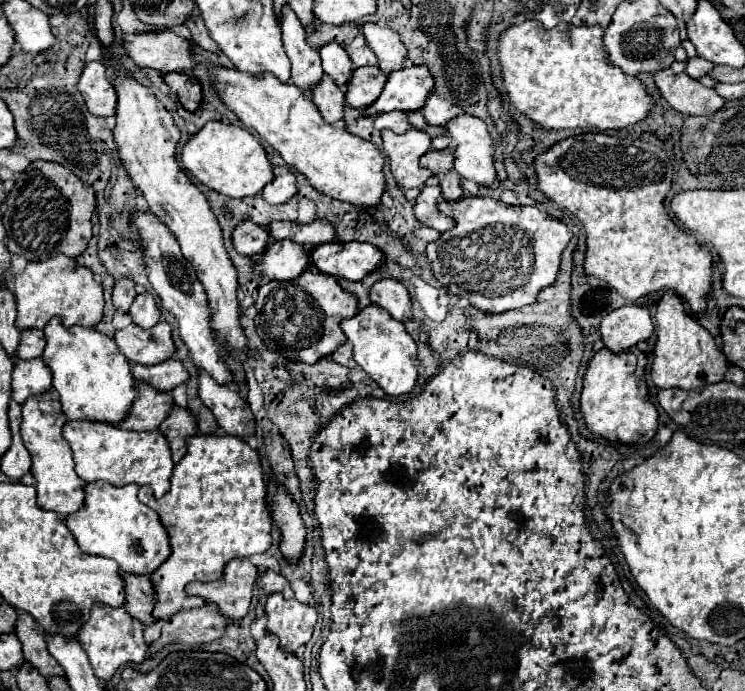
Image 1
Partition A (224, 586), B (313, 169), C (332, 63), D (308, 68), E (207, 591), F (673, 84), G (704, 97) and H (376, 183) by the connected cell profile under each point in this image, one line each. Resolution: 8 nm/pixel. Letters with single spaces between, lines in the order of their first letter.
A E
B H
C
D
F G

